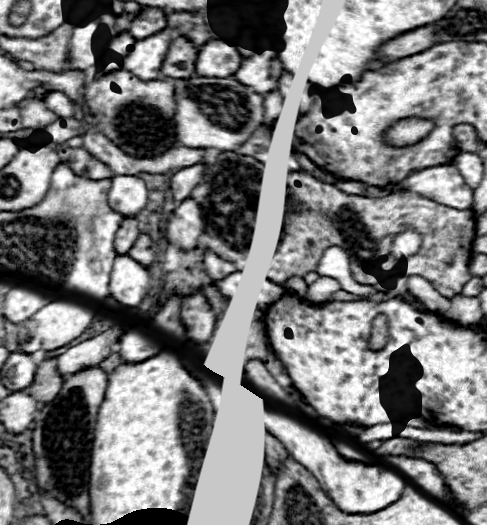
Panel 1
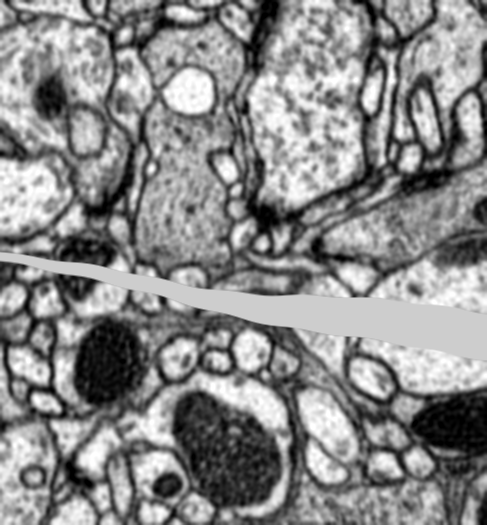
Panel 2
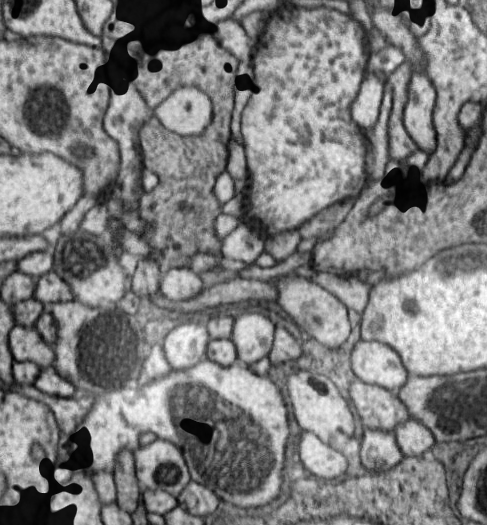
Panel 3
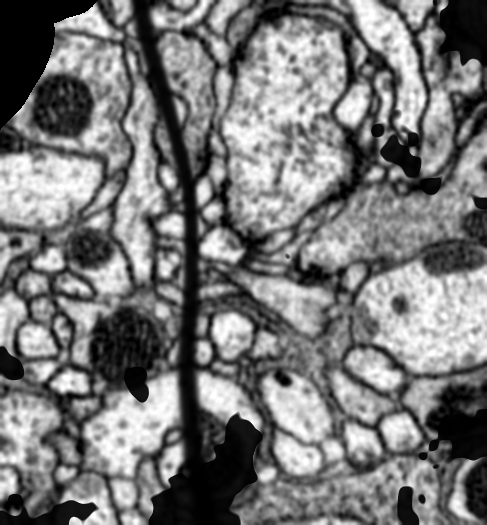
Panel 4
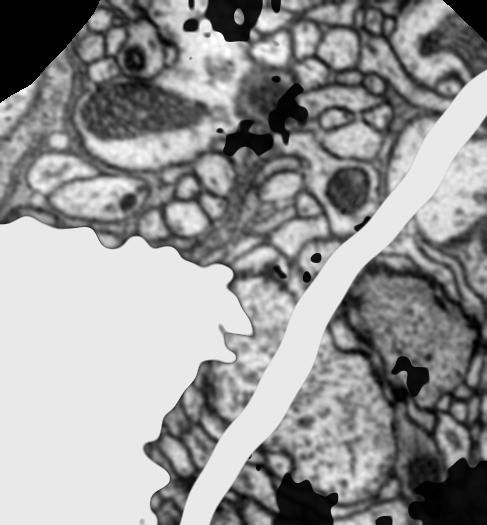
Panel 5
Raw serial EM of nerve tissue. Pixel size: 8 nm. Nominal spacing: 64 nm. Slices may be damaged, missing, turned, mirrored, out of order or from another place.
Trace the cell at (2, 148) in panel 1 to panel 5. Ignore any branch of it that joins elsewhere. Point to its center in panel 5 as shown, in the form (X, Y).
(114, 39)

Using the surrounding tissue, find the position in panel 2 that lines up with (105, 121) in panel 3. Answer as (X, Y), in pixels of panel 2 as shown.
(108, 106)

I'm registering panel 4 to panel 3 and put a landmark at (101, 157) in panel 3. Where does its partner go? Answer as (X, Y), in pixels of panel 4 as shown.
(117, 155)

